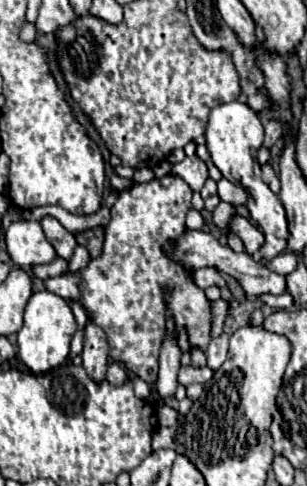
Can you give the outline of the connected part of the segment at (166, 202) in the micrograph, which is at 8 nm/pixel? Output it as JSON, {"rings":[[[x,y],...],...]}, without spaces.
{"rings":[[[166,175],[162,179],[154,179],[140,185],[134,183],[130,189],[120,193],[116,205],[112,207],[112,219],[106,227],[106,241],[104,241],[102,255],[92,259],[84,269],[76,273],[64,273],[58,277],[44,279],[44,287],[48,291],[60,295],[66,301],[68,299],[80,301],[80,305],[86,309],[92,323],[102,327],[102,331],[106,333],[110,357],[114,361],[124,363],[126,369],[136,373],[146,383],[156,381],[158,351],[166,335],[164,323],[168,317],[174,319],[176,331],[180,327],[188,329],[188,339],[192,347],[206,349],[210,343],[210,301],[206,299],[204,291],[194,285],[190,273],[182,265],[170,261],[162,251],[162,245],[168,239],[180,237],[180,233],[186,229],[184,219],[190,209],[190,199],[192,199],[192,189],[176,175]]]}

